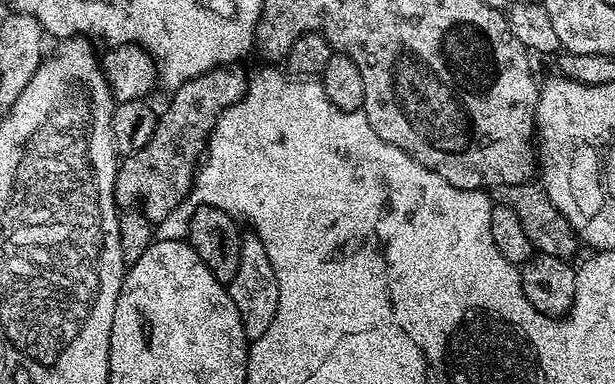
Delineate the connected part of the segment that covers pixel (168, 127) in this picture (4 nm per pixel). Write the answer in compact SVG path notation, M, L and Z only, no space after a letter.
M230 65L216 67L173 88L174 96L171 97L166 112L163 110L158 116L152 141L148 141L144 149L125 156L118 164L114 202L119 208L142 211L156 225L160 220L175 214L182 202L187 202L214 126L221 115L234 103L239 103L246 93L247 76L234 70L238 69Z

